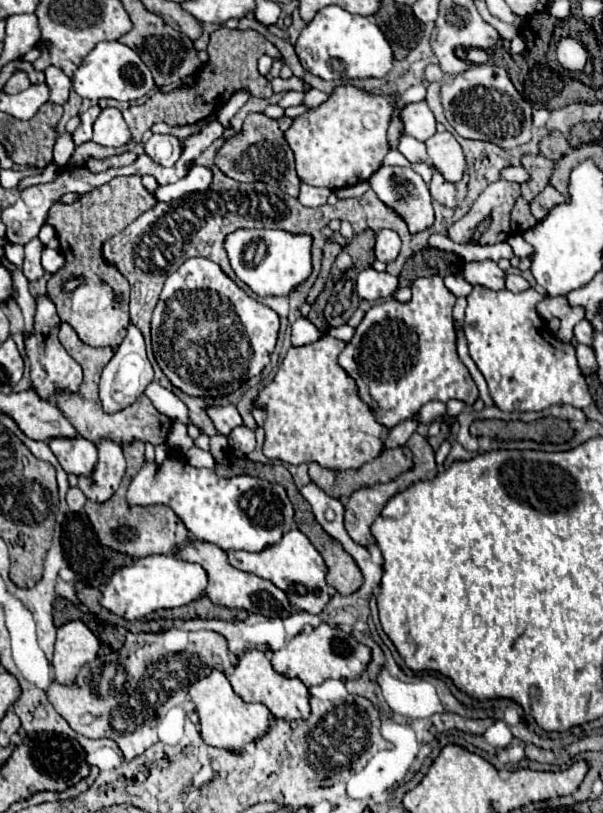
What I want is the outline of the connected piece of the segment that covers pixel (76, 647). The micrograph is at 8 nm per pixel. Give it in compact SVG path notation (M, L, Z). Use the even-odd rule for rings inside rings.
M80 620L66 622L64 626L60 626L52 658L56 682L72 686L82 664L94 660L98 648L98 638Z

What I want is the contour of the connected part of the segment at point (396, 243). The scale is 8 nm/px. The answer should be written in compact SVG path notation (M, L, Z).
M380 230L376 234L374 250L376 250L376 258L380 262L386 262L386 264L394 262L398 252L400 252L400 236L392 230Z

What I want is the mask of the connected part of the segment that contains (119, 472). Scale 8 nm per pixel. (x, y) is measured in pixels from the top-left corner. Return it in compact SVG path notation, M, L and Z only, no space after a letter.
M102 440L98 444L98 466L94 468L90 478L78 478L78 488L88 500L102 504L118 490L124 470L126 460L122 448L110 440Z

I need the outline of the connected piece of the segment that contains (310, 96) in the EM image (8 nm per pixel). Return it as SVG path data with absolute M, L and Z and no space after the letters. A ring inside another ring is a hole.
M312 88L312 90L306 94L306 98L304 98L304 106L306 106L306 108L314 108L314 106L318 106L318 104L324 104L326 100L328 100L328 94Z

